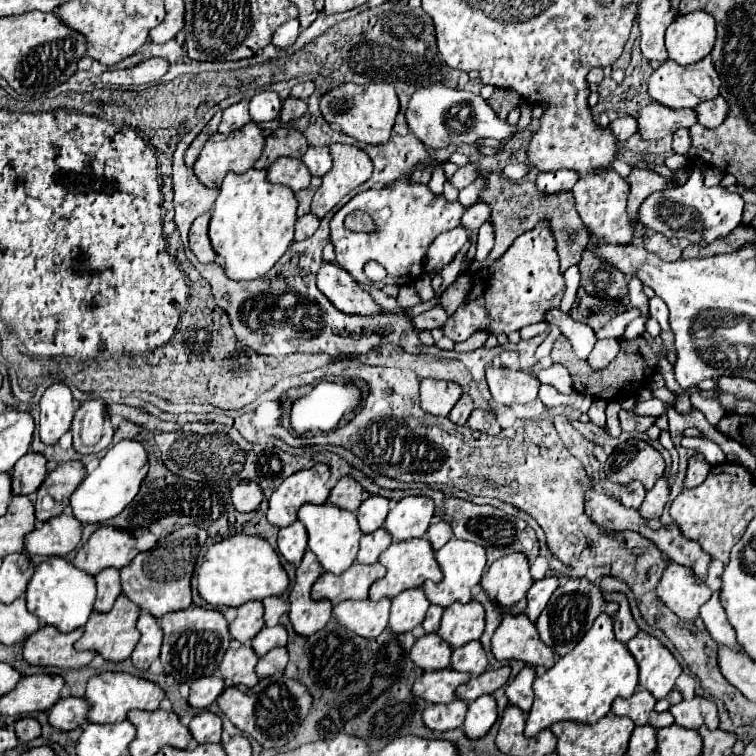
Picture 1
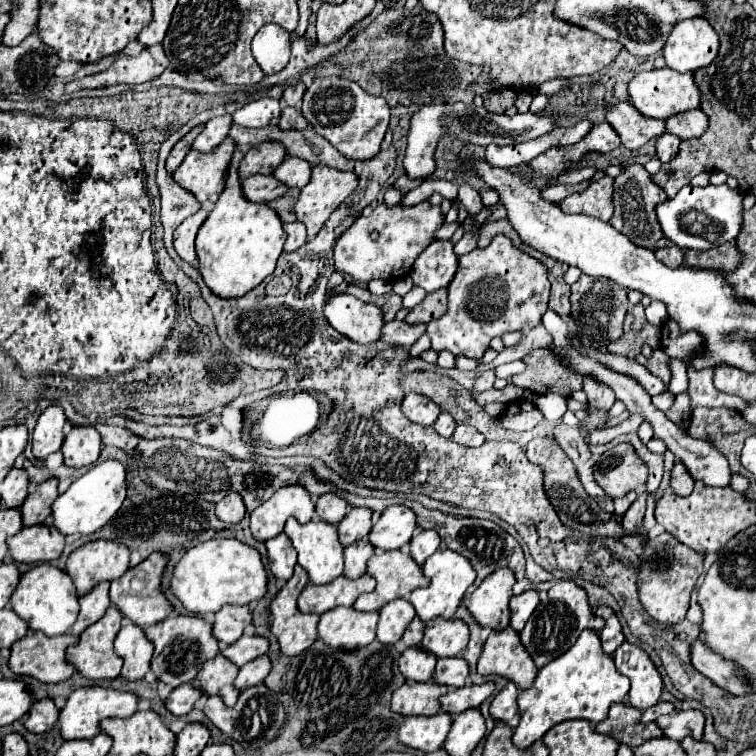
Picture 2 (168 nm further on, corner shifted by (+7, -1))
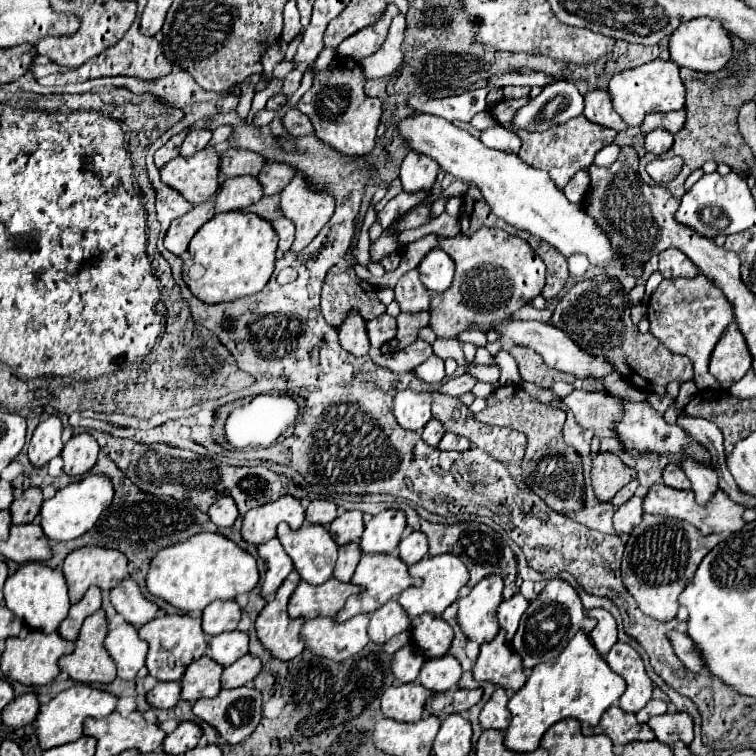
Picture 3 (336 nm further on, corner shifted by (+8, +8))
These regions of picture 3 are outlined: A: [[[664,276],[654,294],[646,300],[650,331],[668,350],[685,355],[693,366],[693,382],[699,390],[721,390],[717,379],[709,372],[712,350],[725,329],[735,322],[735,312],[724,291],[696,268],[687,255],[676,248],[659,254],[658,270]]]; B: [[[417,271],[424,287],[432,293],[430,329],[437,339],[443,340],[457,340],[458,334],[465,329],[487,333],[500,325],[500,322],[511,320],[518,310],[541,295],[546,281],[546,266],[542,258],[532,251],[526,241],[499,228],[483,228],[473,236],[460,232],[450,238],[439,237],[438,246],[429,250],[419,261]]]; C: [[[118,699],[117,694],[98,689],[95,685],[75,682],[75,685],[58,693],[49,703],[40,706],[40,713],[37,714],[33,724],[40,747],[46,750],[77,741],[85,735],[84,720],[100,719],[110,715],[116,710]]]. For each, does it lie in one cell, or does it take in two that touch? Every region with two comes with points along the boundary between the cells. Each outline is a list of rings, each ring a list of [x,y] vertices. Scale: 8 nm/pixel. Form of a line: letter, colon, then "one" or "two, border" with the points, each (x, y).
A: two, border (698, 271), (693, 277), (664, 278)
B: two, border (438, 246), (453, 261), (454, 273), (450, 285), (445, 290), (432, 294)
C: one

